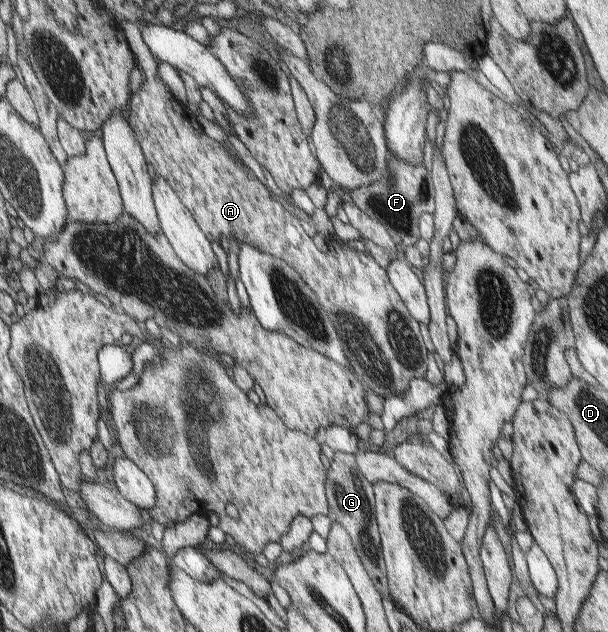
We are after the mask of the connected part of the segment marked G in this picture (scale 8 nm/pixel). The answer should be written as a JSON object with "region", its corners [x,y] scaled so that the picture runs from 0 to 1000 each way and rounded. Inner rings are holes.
{"region":[[[549,714],[543,729],[543,747],[536,747],[536,785],[543,785],[543,810],[536,816],[543,826],[556,826],[572,845],[602,908],[622,934],[625,943],[635,943],[635,915],[632,915],[632,889],[625,867],[625,847],[615,823],[615,780],[612,766],[586,745],[582,720]]]}

